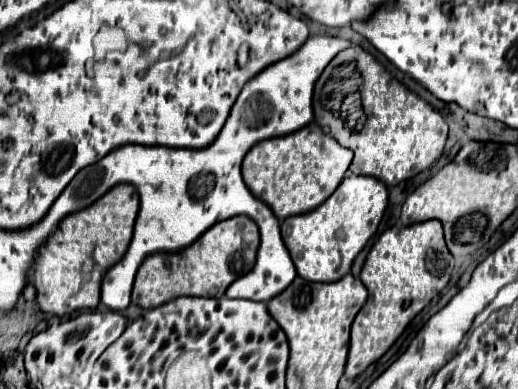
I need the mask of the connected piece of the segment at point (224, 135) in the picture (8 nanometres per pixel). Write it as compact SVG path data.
M313 35L293 55L269 65L255 75L243 87L237 97L231 115L217 135L217 139L203 149L173 149L173 147L147 147L147 145L123 145L113 149L101 161L81 169L73 181L63 189L53 205L93 205L117 183L131 183L137 187L141 197L141 209L135 221L135 233L125 257L109 269L101 285L101 303L113 311L123 311L129 305L133 279L141 261L159 251L179 251L189 247L201 237L211 225L235 217L247 215L261 229L261 245L257 251L257 263L245 277L239 277L229 285L227 297L231 299L253 299L267 303L277 293L289 287L295 279L295 265L283 245L279 221L273 211L251 195L241 177L241 161L247 151L271 137L295 133L313 121L313 85L329 65L329 61L351 43L341 37Z

